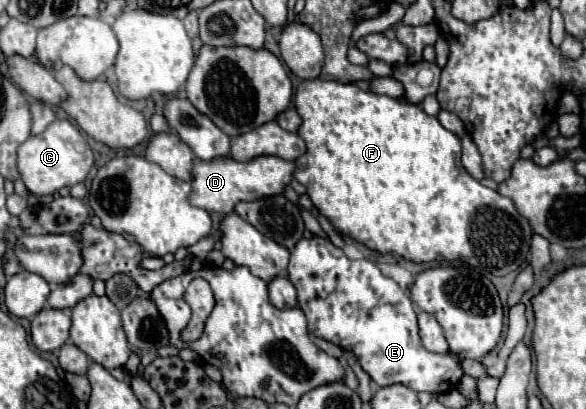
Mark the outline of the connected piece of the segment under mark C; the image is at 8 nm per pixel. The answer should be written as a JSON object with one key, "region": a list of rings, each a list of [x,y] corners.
{"region":[[[54,120],[42,134],[30,136],[18,148],[18,172],[32,194],[54,194],[64,186],[84,182],[92,164],[94,156],[82,130],[70,120]]]}

